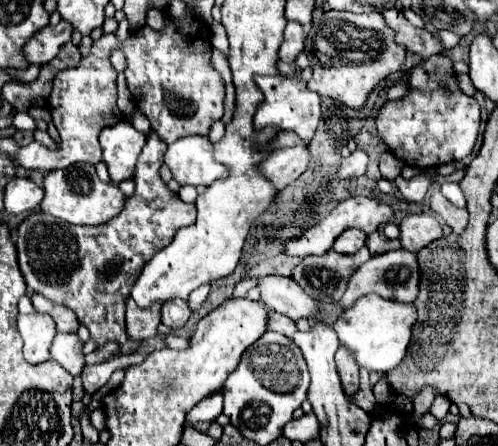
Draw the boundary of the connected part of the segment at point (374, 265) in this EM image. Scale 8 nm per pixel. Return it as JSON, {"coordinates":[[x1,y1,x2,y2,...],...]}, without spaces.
{"coordinates":[[398,249,398,251,388,251,384,255,374,255,350,275,348,287,342,295,342,299,338,301,338,305,342,309,348,309,360,297,364,297,368,293,376,293,384,299,392,299,392,301,400,301,400,303,412,303,418,295,418,277,420,277,420,273,418,273,418,263,416,263,414,253]]}

